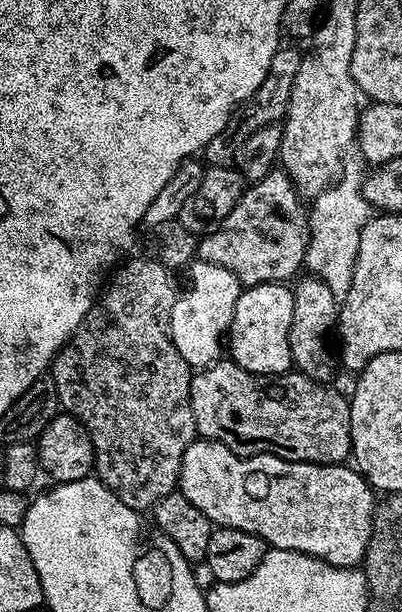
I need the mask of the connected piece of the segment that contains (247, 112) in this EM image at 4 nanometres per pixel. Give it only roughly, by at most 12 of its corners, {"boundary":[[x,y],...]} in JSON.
{"boundary":[[276,50],[258,91],[202,150],[231,166],[254,131],[288,111],[301,50]]}

